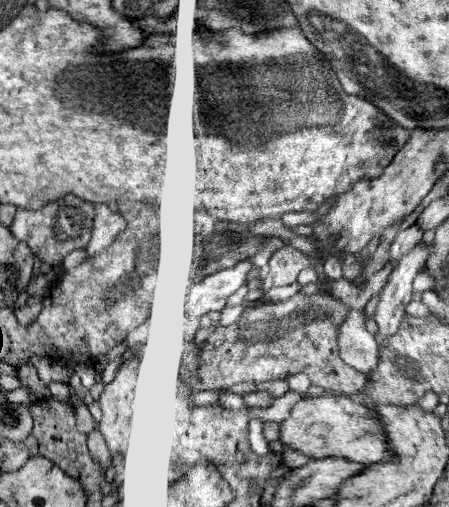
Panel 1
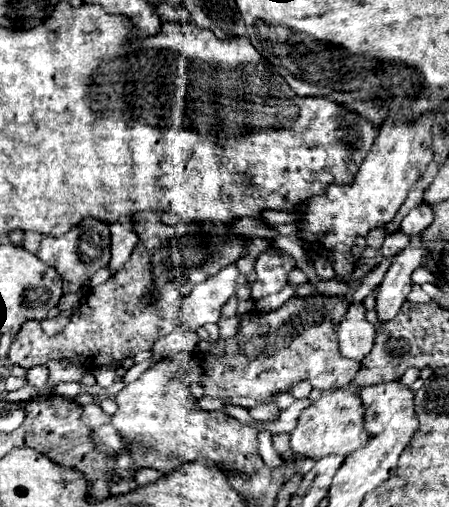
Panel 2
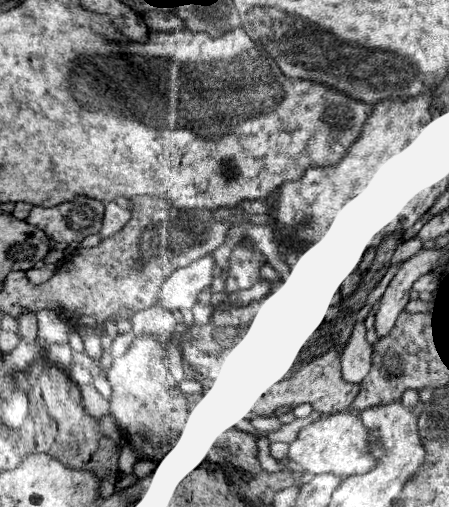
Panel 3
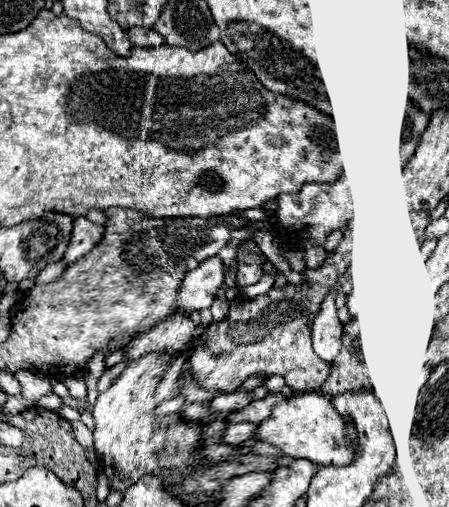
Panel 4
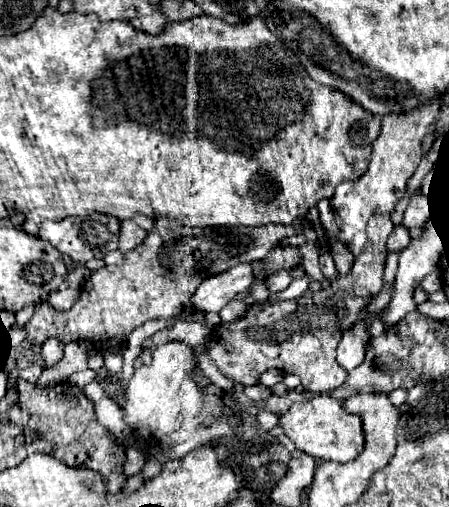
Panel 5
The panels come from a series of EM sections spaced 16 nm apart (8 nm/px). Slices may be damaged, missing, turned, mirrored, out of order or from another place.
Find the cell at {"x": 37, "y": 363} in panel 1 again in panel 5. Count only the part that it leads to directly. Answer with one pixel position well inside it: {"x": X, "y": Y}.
{"x": 76, "y": 357}

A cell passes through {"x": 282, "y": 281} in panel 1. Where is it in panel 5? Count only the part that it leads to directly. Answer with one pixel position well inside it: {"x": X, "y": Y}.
{"x": 279, "y": 281}

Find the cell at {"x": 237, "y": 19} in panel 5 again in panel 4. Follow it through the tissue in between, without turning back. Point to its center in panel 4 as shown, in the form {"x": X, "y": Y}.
{"x": 186, "y": 19}

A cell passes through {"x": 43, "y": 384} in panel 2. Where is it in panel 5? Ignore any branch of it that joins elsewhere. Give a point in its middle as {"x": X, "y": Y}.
{"x": 52, "y": 351}

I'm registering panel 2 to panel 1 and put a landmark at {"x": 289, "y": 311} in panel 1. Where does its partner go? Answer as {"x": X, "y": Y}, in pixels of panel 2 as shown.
{"x": 284, "y": 320}

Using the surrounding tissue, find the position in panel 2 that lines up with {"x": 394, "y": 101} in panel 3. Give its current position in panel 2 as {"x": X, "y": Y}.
{"x": 399, "y": 119}

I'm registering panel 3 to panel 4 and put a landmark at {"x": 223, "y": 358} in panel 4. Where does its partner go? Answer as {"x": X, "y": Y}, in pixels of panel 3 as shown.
{"x": 215, "y": 357}

